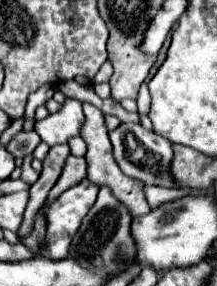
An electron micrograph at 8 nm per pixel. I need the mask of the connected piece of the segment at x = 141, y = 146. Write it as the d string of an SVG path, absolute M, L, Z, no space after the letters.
M120 123L114 131L110 131L110 141L114 145L114 159L122 173L128 177L144 183L144 185L158 185L168 189L178 189L180 185L174 181L170 163L174 157L172 143L166 137L156 135L154 131L144 129L140 123Z

